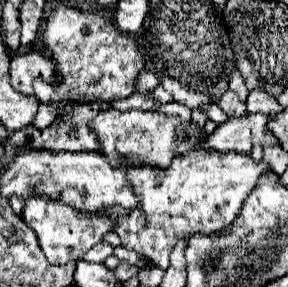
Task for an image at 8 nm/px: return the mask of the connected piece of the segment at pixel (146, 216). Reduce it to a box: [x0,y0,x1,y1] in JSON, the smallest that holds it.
[99,146,271,270]

